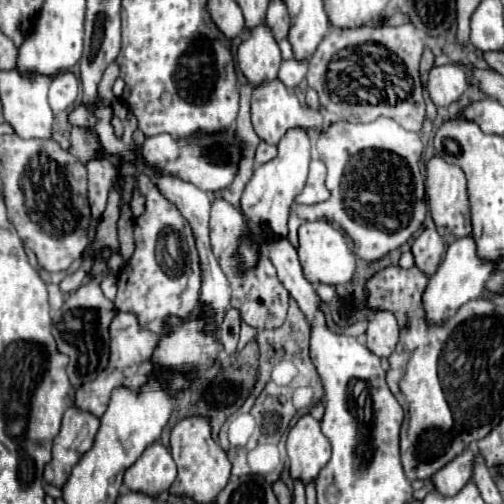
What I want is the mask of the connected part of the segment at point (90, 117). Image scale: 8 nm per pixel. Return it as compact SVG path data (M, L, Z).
M79 104L79 106L75 106L75 108L69 112L69 124L71 124L71 126L87 128L89 132L95 134L97 118L95 118L95 114L93 114L85 104Z

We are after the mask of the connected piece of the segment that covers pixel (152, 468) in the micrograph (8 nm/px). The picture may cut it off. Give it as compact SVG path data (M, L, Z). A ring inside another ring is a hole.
M151 444L125 472L123 486L133 492L143 492L157 498L173 484L175 476L177 468L173 464L173 458L169 456L169 450L161 444Z

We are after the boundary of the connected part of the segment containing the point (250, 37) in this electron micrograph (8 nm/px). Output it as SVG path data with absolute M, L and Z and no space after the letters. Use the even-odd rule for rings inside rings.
M265 24L253 28L241 42L237 52L237 64L253 88L277 78L281 52Z

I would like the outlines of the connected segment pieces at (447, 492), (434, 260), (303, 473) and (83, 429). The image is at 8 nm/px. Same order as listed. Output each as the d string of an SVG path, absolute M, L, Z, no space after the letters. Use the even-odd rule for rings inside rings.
M465 450L457 458L453 458L445 468L437 470L431 476L431 482L435 486L435 492L443 496L455 496L471 478L471 466L473 466L473 452Z
M429 228L423 230L423 232L415 238L411 252L413 252L413 256L415 256L415 266L417 266L423 274L431 276L431 274L437 270L443 254L445 254L445 248L443 248L443 244L441 244L439 232L437 232L437 230L429 230Z
M311 414L299 418L299 422L291 428L287 436L287 456L291 478L301 480L303 486L313 482L321 468L329 462L329 440L325 440L321 424Z
M71 406L63 414L61 432L53 442L53 458L45 466L43 474L45 482L63 488L73 466L93 446L97 430L99 430L99 420L93 414Z

